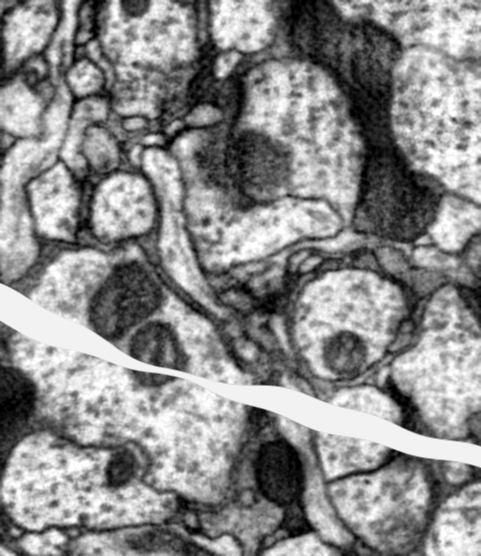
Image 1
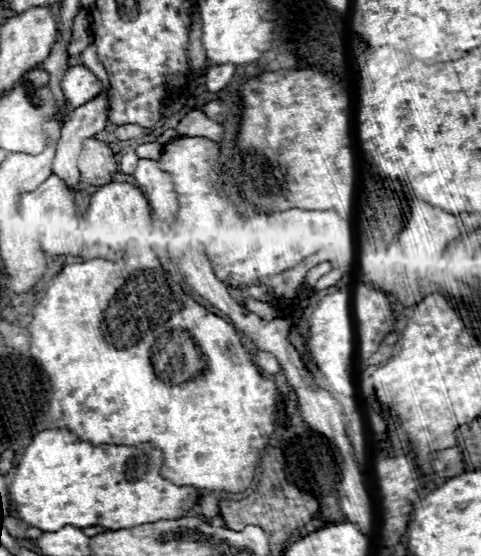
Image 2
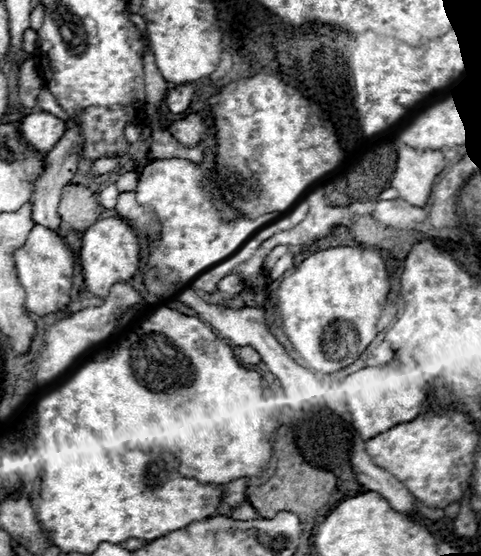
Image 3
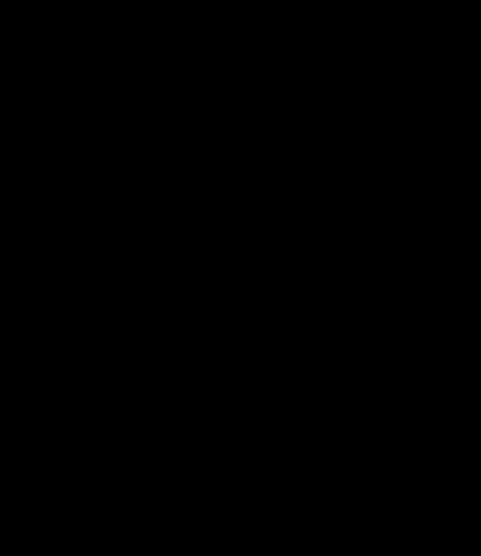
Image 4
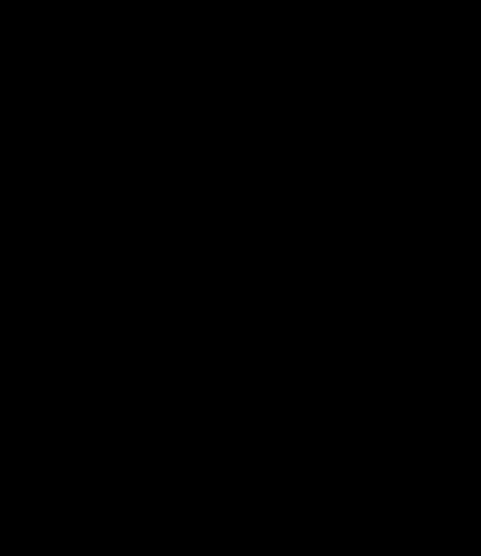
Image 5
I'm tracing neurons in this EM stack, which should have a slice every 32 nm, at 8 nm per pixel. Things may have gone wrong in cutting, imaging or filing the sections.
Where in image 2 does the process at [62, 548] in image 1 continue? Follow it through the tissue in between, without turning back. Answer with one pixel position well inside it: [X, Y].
[69, 543]

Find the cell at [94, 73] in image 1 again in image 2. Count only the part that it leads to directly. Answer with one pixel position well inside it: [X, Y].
[80, 85]

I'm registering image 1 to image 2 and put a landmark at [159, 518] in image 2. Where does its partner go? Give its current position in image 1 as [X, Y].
[142, 523]

